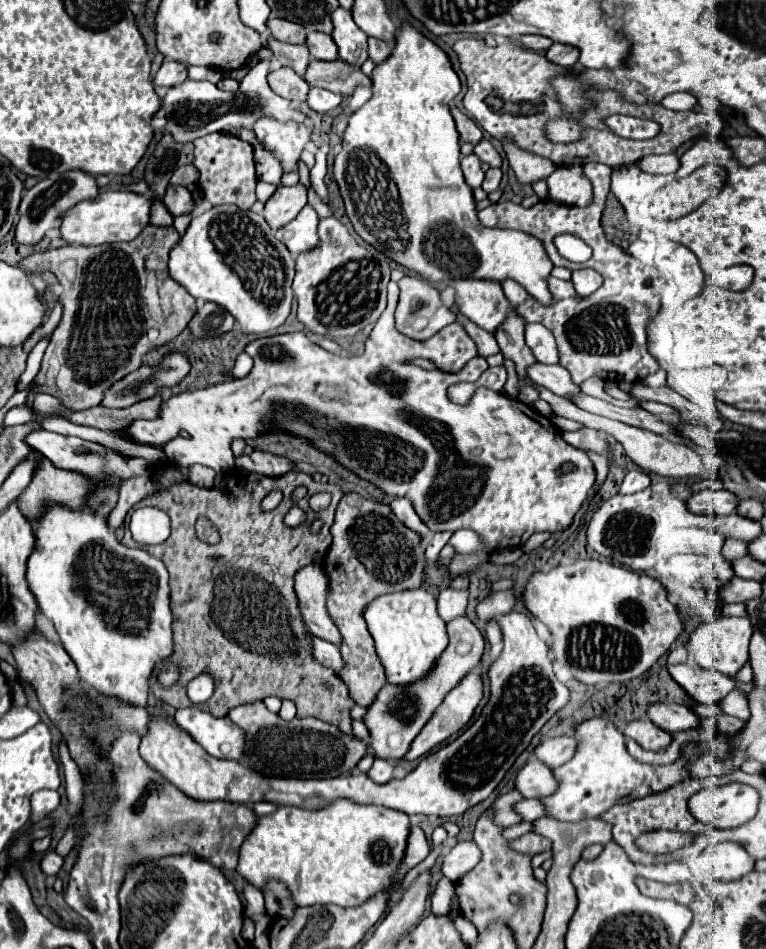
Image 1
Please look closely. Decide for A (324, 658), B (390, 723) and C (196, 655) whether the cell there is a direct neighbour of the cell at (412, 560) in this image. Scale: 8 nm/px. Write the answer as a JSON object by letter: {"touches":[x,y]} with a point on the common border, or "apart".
{"A":{"touches":[341,658]},"B":{"touches":[376,694]},"C":{"touches":[330,530]}}

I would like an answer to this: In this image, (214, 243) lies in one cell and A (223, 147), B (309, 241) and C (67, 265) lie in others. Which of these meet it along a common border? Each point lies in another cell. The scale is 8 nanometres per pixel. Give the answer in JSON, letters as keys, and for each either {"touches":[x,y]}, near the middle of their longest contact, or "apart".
{"A":{"touches":[232,204]},"B":{"touches":[284,244]},"C":{"touches":[173,279]}}

